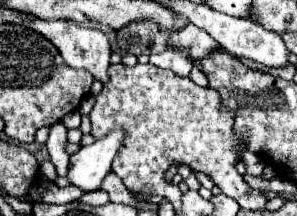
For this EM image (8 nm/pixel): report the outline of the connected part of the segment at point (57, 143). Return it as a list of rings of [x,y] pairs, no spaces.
[[[62,123],[52,125],[50,137],[46,141],[46,147],[48,147],[48,155],[50,155],[50,159],[52,159],[54,167],[56,167],[56,173],[62,175],[62,177],[68,171],[68,159],[70,159],[70,155],[64,149],[66,143],[68,143],[68,139],[66,139],[66,127]]]

